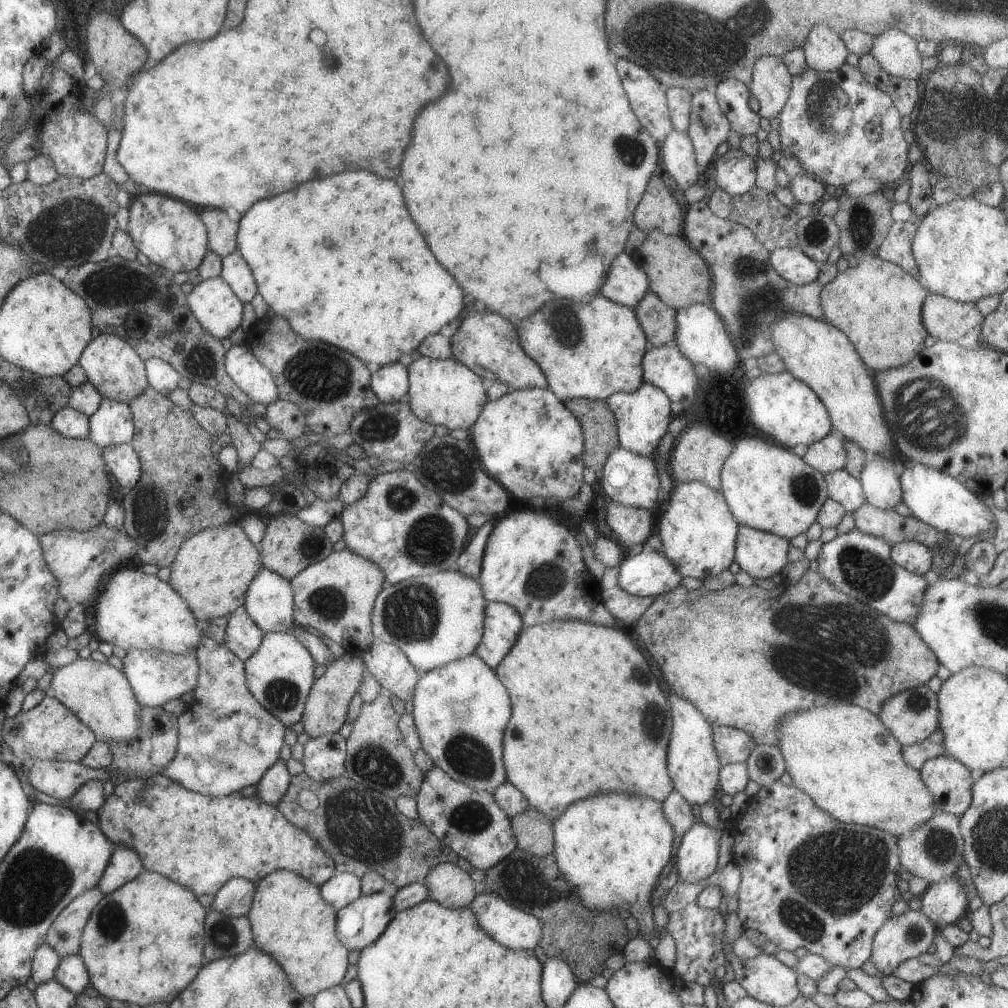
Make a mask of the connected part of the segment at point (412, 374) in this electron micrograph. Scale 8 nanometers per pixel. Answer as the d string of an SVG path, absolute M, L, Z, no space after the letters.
M416 354L409 370L408 401L414 414L423 421L436 426L446 426L450 430L466 428L470 430L478 420L484 405L489 401L486 383L473 370L459 363L456 359L431 359Z

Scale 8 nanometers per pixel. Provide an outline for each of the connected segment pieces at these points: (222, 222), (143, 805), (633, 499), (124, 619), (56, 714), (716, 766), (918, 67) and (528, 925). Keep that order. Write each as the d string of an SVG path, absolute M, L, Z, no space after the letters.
M222 209L206 210L200 215L206 225L210 250L225 257L237 249L239 223L232 221Z
M154 773L149 777L120 781L97 810L97 815L97 824L102 832L116 846L134 849L143 862L144 870L163 874L190 889L197 897L202 894L214 896L232 876L242 876L256 885L266 874L287 870L320 887L338 873L332 858L306 831L290 824L274 805L262 802L256 796L244 797L239 791L219 797L196 794L179 782Z
M618 447L610 453L599 476L598 491L601 491L607 500L616 501L627 507L657 511L660 478L658 468L651 456L645 457L637 452Z
M122 566L114 571L93 604L96 611L95 636L127 651L156 649L182 654L196 652L201 643L201 623L185 600L169 582L162 581L158 575L147 575L140 567Z
M53 693L47 694L34 708L20 711L13 717L5 718L2 727L3 742L16 758L38 759L43 761L81 762L86 753L98 740L90 730Z
M672 694L673 729L669 742L668 772L674 788L691 805L710 803L712 798L721 794L719 788L719 770L722 768L713 741L713 726L706 717L688 700Z
M900 29L878 35L870 53L893 77L918 81L922 74L923 56L917 49L917 40Z
M478 892L476 898L469 906L476 915L478 924L483 928L497 943L503 944L512 950L531 950L533 951L543 937L543 926L541 920L533 914L522 912L510 904L506 904L506 900L502 900L500 896L494 893Z

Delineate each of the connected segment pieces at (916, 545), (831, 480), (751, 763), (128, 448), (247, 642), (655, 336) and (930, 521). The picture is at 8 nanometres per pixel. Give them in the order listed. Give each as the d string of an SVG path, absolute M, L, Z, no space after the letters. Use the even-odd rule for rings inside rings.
M903 540L891 547L892 560L902 568L924 575L933 565L933 552L915 540Z
M845 468L826 473L825 479L829 498L837 500L848 512L853 513L867 502L861 480Z
M756 745L746 764L749 778L761 787L778 781L787 771L785 758L776 745Z
M129 443L110 445L102 452L111 477L116 478L124 488L133 490L142 474L141 460L133 445Z
M242 608L230 615L225 629L224 643L240 660L245 661L258 650L264 635L260 627Z
M648 289L638 303L637 317L650 346L659 347L674 343L677 310L670 308L652 290Z
M908 463L900 477L903 500L912 516L923 523L960 539L997 528L992 510L965 484L944 471L920 464Z

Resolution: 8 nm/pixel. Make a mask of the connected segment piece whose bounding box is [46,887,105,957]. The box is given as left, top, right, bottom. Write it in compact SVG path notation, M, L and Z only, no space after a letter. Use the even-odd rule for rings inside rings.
M98 887L83 892L51 924L46 940L61 957L79 954L84 927L104 895Z

